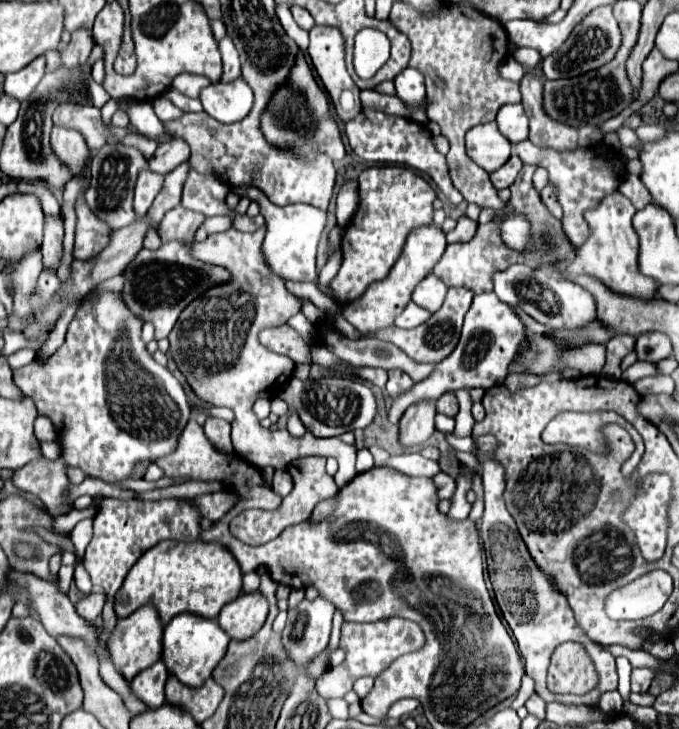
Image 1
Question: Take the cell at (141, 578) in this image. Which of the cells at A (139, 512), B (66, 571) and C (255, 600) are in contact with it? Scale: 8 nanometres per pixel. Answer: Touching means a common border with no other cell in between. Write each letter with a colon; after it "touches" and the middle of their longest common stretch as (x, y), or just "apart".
A: touches (147, 550)
B: apart
C: touches (226, 604)

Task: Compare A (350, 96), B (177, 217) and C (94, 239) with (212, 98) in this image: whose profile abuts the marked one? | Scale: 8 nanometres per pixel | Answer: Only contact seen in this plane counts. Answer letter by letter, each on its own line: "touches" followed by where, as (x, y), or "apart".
A: apart
B: apart
C: apart

